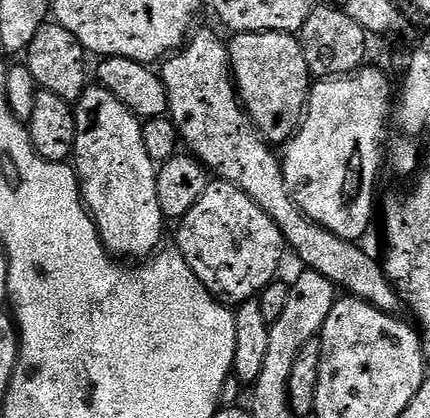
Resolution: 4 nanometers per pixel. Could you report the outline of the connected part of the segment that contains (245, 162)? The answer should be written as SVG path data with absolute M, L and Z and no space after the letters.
M198 31L185 42L179 51L171 57L165 58L162 63L164 68L159 68L158 71L160 79L166 85L168 115L180 133L183 146L195 158L199 159L213 176L242 188L272 218L274 225L278 225L291 254L293 251L304 262L303 266L307 270L322 273L322 277L326 277L331 283L336 284L337 288L344 290L345 287L348 290L345 292L349 296L360 299L363 303L368 303L379 311L395 312L397 310L395 307L401 306L400 296L397 295L396 288L393 287L388 275L384 272L381 260L377 256L375 259L374 256L367 255L360 248L359 242L343 239L330 233L325 227L319 227L296 204L284 180L284 169L277 152L276 155L272 152L275 150L265 142L260 132L257 131L255 123L248 118L248 112L238 98L232 77L232 65L228 62L228 43L225 40L220 40L212 31Z

